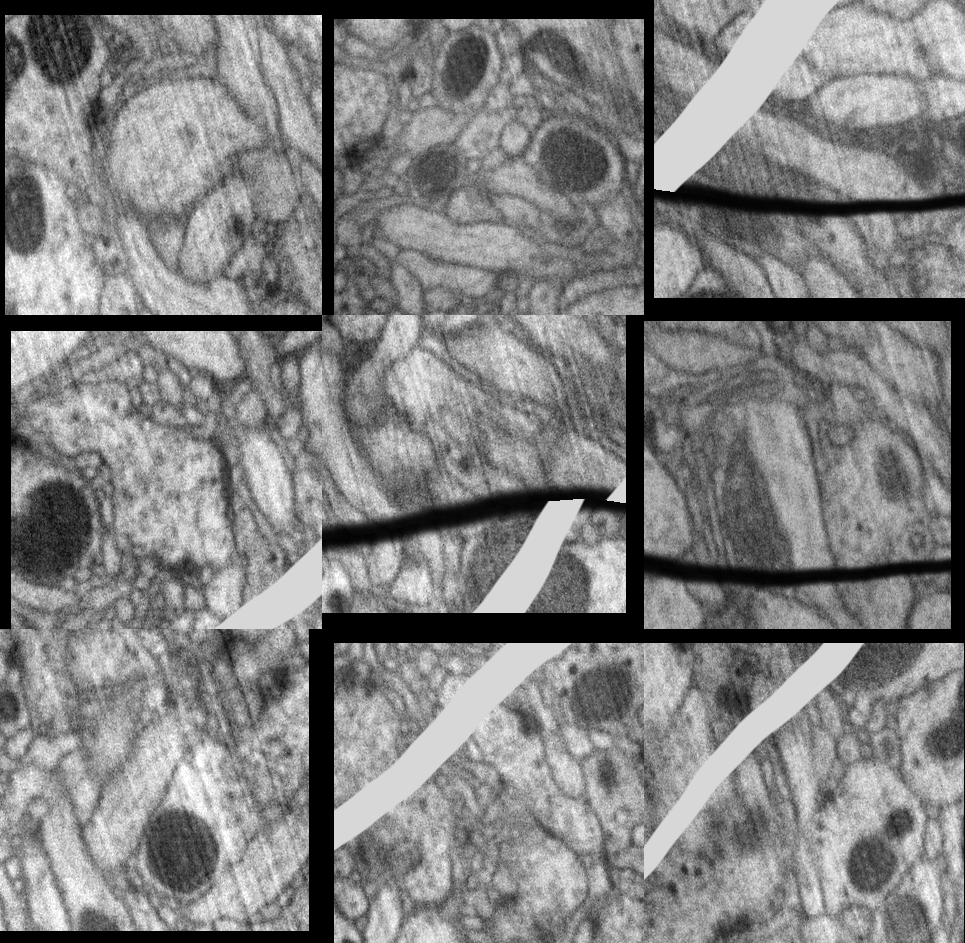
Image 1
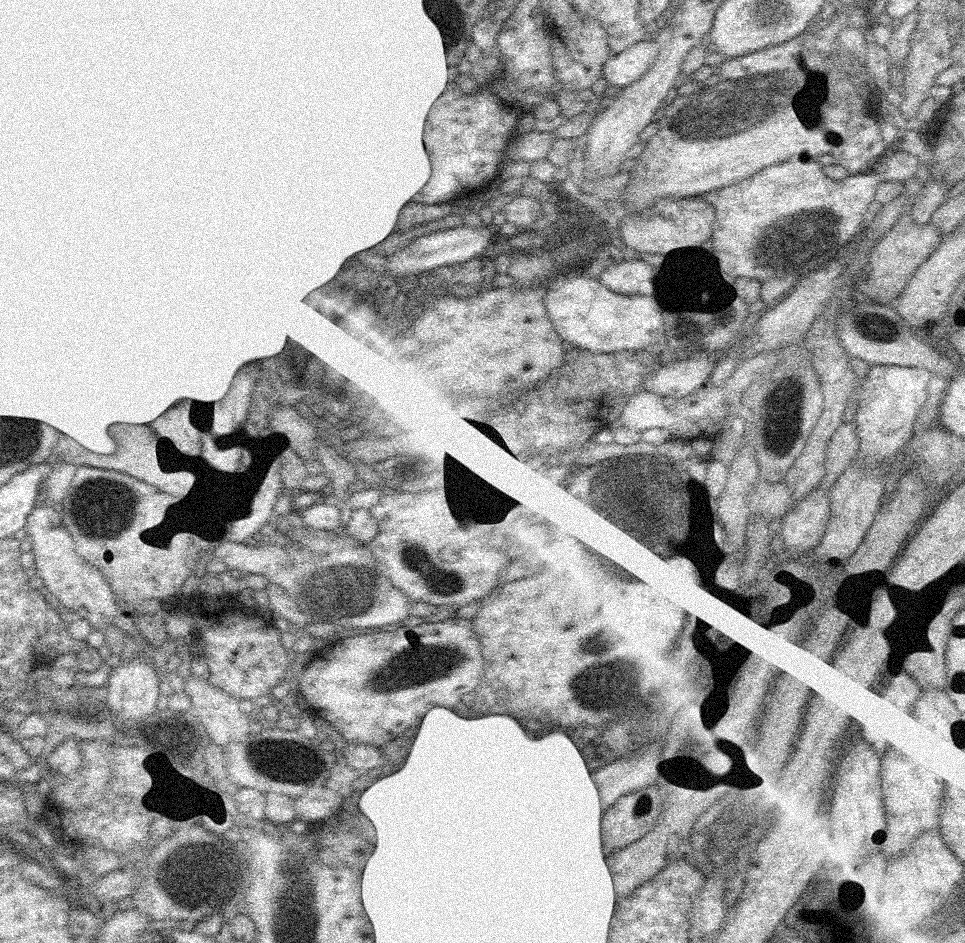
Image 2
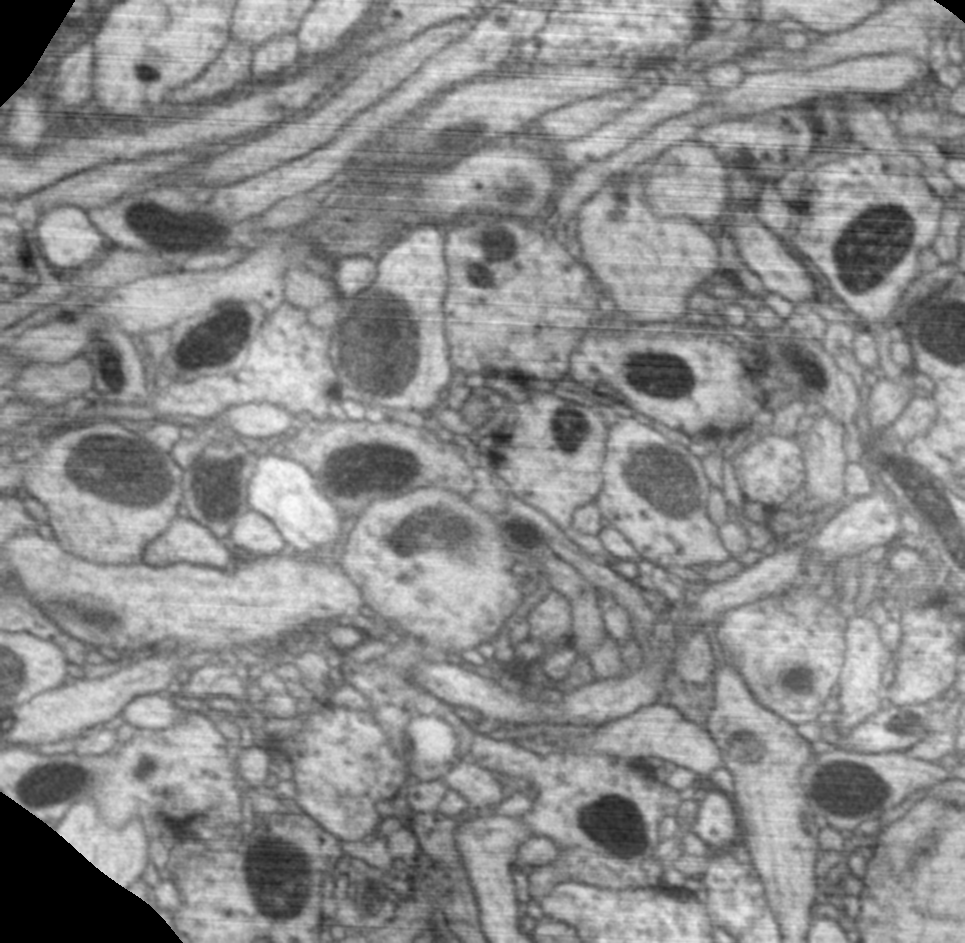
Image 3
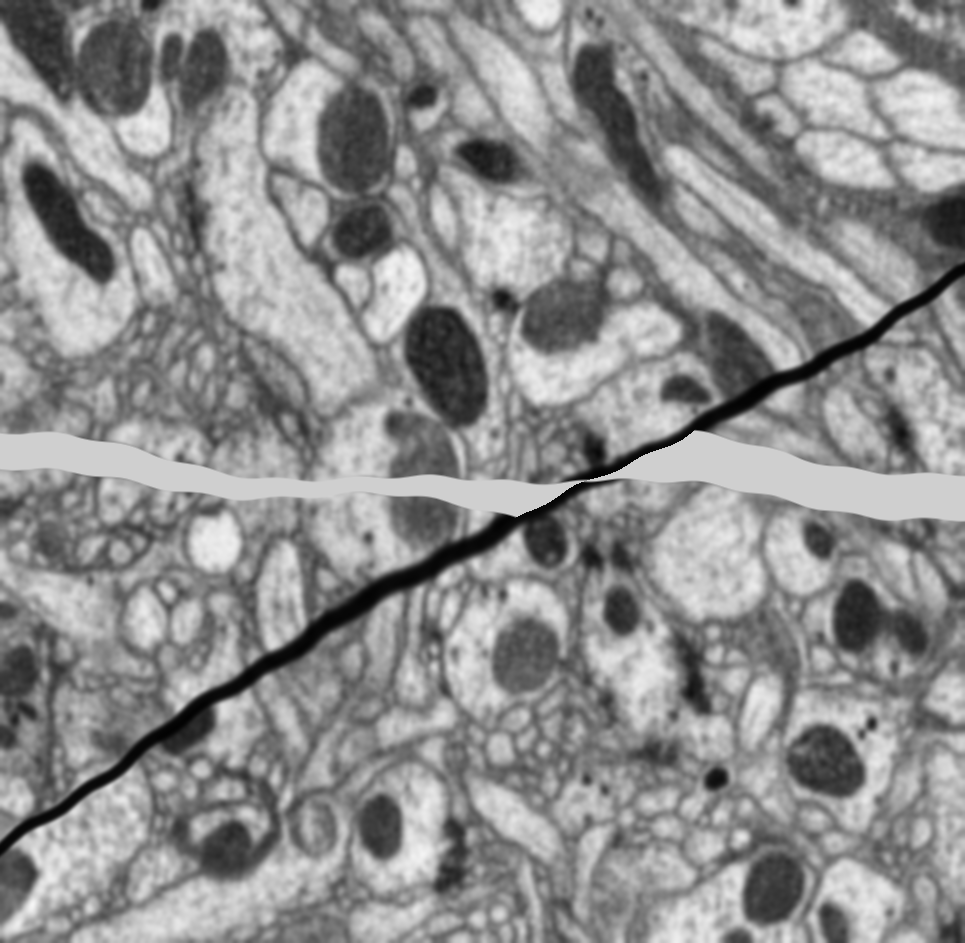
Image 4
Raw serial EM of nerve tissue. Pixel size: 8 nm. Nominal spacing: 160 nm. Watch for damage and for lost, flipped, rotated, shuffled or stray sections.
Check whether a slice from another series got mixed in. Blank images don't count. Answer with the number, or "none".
none

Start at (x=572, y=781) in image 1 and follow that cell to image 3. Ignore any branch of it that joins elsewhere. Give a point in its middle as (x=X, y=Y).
(x=537, y=850)

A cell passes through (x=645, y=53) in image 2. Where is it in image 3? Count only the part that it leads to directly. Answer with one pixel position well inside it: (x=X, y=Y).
(x=155, y=711)

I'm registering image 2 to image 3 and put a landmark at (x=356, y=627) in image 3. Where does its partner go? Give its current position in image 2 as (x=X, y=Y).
(x=498, y=256)

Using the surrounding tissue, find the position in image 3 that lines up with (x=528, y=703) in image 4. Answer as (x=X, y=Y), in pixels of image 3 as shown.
(x=712, y=503)

